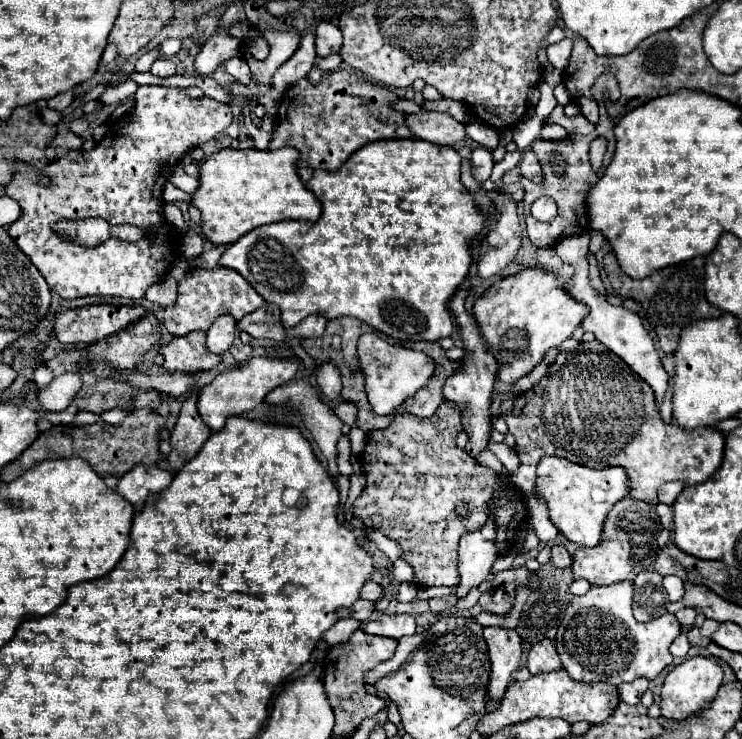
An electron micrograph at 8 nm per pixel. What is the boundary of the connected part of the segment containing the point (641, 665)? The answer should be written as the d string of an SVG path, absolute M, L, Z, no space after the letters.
M617 582L611 586L591 586L585 596L575 596L569 602L567 614L557 628L555 646L563 668L575 682L607 682L619 686L623 682L633 682L639 676L653 680L673 664L669 646L681 634L677 618L665 612L659 618L641 624L633 618L631 600L633 582Z

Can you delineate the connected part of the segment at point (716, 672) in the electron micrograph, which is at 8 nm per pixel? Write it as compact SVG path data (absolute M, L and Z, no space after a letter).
M687 658L683 664L675 666L665 682L663 682L663 690L661 690L661 714L669 720L685 720L687 716L693 716L697 712L703 712L709 708L709 702L715 700L717 690L721 686L723 680L723 670L721 666L713 660L713 658Z

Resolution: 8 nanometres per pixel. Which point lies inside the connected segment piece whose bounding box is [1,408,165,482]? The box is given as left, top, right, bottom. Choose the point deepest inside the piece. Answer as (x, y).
(111, 450)

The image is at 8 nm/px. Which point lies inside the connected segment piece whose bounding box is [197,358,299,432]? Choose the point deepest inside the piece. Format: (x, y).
(237, 390)

